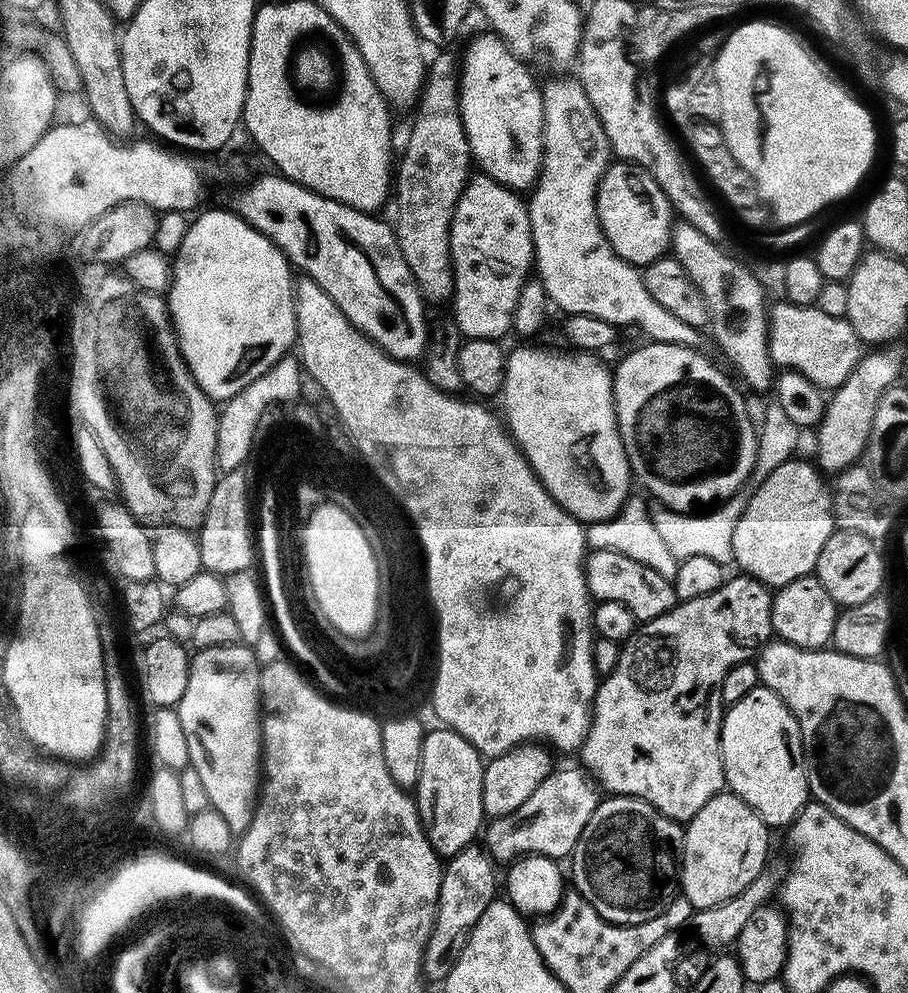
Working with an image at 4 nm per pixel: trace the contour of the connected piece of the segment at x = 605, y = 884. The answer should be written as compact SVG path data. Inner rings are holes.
M609 795L599 801L571 852L570 884L586 902L590 902L590 906L594 906L594 910L598 910L598 914L602 914L602 918L606 918L606 922L648 924L673 901L672 891L676 892L678 888L678 858L683 855L684 828L677 821L666 818L645 800Z

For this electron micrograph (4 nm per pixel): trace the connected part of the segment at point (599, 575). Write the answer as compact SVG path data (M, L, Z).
M591 549L586 556L586 575L588 593L593 601L618 602L626 606L626 610L630 610L630 614L634 614L638 622L658 618L678 603L671 580L662 578L658 570L642 566L642 562L634 562L630 554L622 554L618 550Z

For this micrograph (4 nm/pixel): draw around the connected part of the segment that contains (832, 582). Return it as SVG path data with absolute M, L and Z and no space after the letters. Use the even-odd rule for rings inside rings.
M841 528L832 532L826 545L822 546L814 575L839 607L861 605L881 591L884 562L877 547L875 541L861 532Z

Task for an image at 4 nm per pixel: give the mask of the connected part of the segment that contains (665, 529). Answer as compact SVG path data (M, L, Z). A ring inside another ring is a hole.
M751 483L743 484L730 499L723 501L719 506L713 507L703 514L676 512L672 508L665 508L663 504L656 502L650 508L652 521L654 526L658 526L658 535L662 538L662 542L666 542L670 554L674 554L677 561L701 556L702 558L710 558L721 566L728 566L728 564L733 563L732 539L734 538L734 526L746 510L750 498L754 498L755 493L755 487Z

